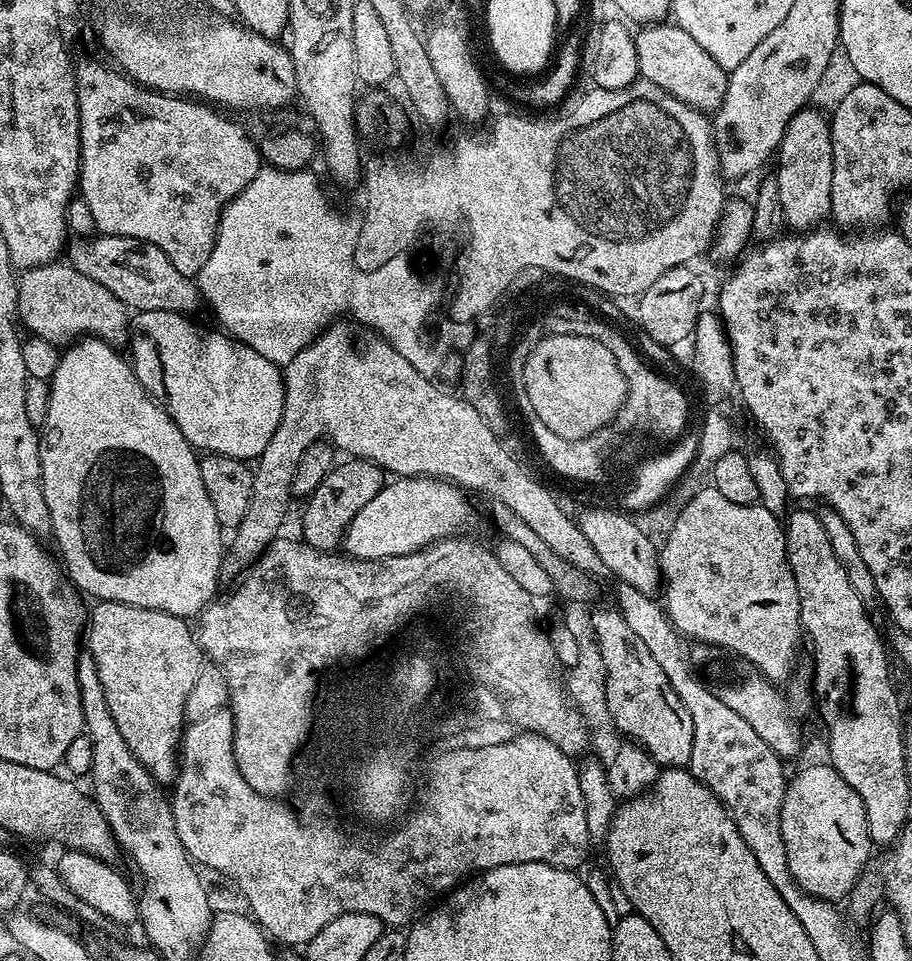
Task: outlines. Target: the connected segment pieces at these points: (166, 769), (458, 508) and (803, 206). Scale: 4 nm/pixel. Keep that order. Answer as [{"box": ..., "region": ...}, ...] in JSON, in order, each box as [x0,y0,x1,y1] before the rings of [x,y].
[{"box":[86,600,202,786],"region":[[[113,600],[93,603],[86,620],[86,648],[98,666],[98,678],[102,682],[102,690],[106,690],[110,718],[114,718],[134,758],[142,762],[142,766],[161,786],[171,785],[176,779],[178,753],[186,727],[184,707],[202,662],[200,641],[193,625],[191,628],[188,624],[191,623],[183,616],[166,614],[162,610],[146,610]]]},{"box":[343,476,472,560],"region":[[[409,476],[385,483],[384,489],[358,514],[344,535],[343,551],[355,560],[380,560],[383,556],[410,554],[437,540],[459,536],[465,530],[472,508],[468,505],[465,489],[451,480],[434,476]]]},{"box":[774,106,834,231],"region":[[[805,106],[790,118],[786,126],[786,134],[782,134],[782,142],[775,157],[774,173],[778,180],[778,192],[785,223],[794,230],[807,231],[821,225],[831,213],[830,187],[833,186],[834,150],[832,149],[832,125],[829,117],[824,116],[813,106]]]}]

